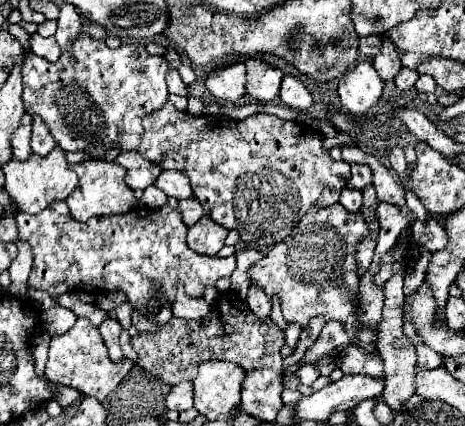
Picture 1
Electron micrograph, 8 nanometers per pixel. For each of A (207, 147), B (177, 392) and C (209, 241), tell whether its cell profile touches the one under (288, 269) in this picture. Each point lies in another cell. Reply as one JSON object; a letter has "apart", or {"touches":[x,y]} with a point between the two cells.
{"A":{"touches":[300,219]},"B":"apart","C":"apart"}

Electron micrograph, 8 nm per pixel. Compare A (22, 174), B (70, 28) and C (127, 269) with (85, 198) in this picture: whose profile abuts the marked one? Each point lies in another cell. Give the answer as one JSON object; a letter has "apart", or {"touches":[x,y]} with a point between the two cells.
{"A":{"touches":[78,182]},"B":"apart","C":{"touches":[95,216]}}

